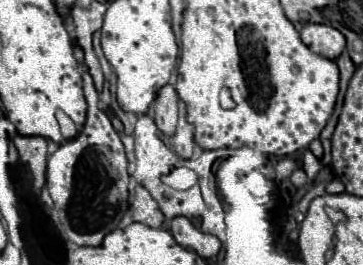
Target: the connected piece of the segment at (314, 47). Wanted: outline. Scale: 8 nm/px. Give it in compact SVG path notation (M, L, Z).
M308 23L308 25L304 25L300 35L302 35L302 41L310 47L310 51L314 51L322 57L328 57L328 59L336 59L346 47L344 35L330 25Z

